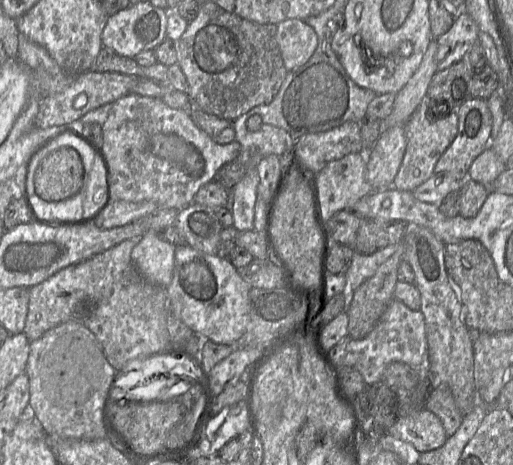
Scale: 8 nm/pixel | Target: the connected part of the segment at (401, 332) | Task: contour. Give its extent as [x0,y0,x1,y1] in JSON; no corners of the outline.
[343,299,427,385]

